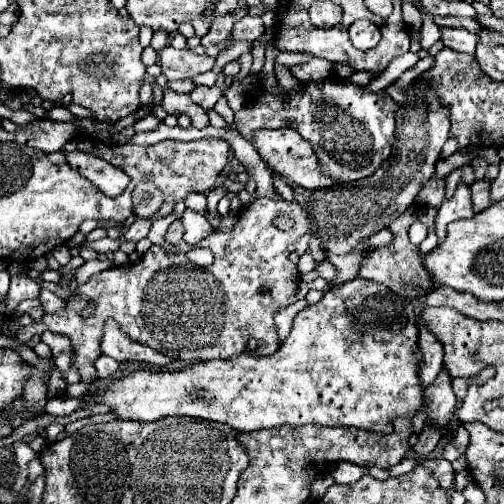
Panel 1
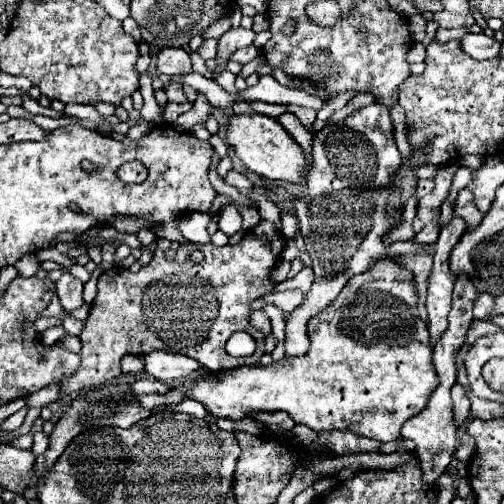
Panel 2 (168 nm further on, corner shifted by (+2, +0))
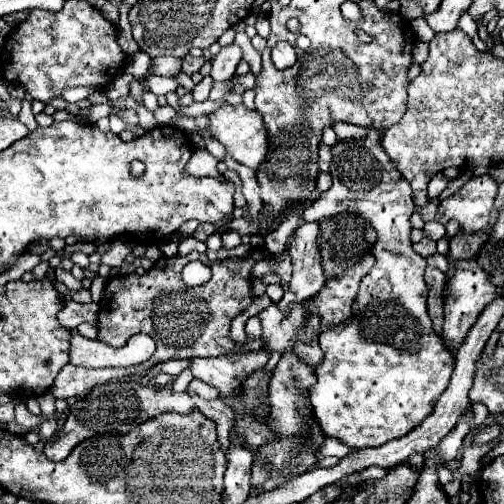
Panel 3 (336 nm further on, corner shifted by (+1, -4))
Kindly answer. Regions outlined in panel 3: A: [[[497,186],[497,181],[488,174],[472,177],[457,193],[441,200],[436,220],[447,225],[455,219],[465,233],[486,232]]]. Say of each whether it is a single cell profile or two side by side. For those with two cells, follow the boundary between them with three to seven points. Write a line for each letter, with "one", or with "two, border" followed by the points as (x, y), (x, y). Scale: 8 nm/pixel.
A: one

